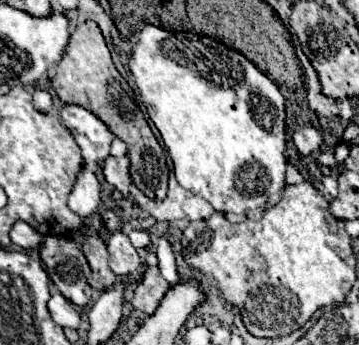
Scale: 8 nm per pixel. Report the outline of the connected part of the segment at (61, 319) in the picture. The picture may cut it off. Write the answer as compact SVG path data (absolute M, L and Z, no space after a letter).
M59 292L49 298L47 308L49 308L51 318L53 318L59 326L63 326L63 328L79 328L79 324L81 324L81 314L77 312L77 308L75 308L67 298L63 298Z

